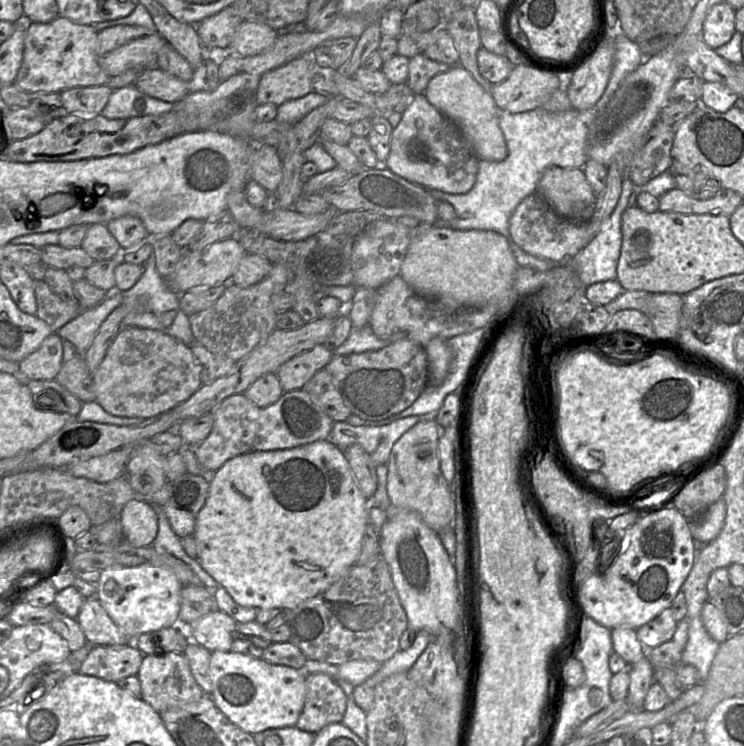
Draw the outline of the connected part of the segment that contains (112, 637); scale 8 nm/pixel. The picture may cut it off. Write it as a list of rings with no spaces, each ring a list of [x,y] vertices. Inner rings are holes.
[[[97,597],[85,599],[77,622],[88,643],[95,646],[128,645],[132,642],[109,617]]]

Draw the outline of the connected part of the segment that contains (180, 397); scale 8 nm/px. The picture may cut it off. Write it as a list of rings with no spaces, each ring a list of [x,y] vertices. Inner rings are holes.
[[[123,326],[109,346],[105,357],[91,374],[95,389],[95,401],[109,414],[119,417],[155,417],[186,401],[202,385],[200,365],[189,346],[181,340],[161,331]]]

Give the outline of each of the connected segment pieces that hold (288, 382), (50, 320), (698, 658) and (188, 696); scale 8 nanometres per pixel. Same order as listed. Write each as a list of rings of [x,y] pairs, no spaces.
[[[318,344],[283,363],[275,373],[283,392],[300,390],[331,358],[332,352]]]
[[[44,280],[34,281],[34,292],[37,303],[35,316],[48,324],[54,333],[83,311],[77,301],[65,301],[53,293]]]
[[[690,616],[688,641],[681,655],[681,664],[696,668],[699,683],[707,678],[712,661],[719,650],[720,643],[706,631],[701,617]]]
[[[169,652],[162,656],[146,655],[136,676],[141,684],[140,698],[160,715],[167,710],[195,703],[206,695],[193,678],[189,662],[182,653]]]

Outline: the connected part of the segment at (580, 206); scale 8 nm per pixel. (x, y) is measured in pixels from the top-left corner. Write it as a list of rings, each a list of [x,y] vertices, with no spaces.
[[[548,167],[536,192],[559,216],[573,222],[585,223],[595,211],[596,194],[582,168]]]

